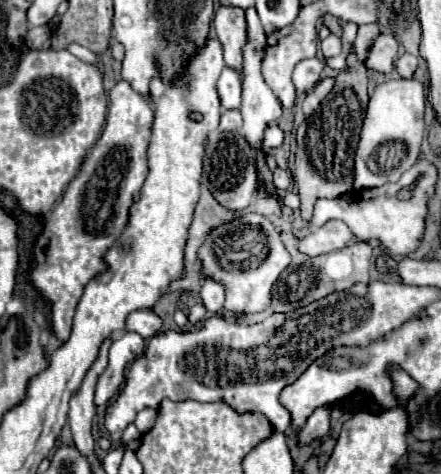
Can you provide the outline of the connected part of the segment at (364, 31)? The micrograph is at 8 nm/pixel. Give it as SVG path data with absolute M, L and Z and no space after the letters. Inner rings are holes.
M365 24L365 26L359 26L357 38L355 38L355 52L357 52L357 58L359 58L361 62L367 58L369 46L371 46L371 42L379 36L379 32L381 32L379 24Z

